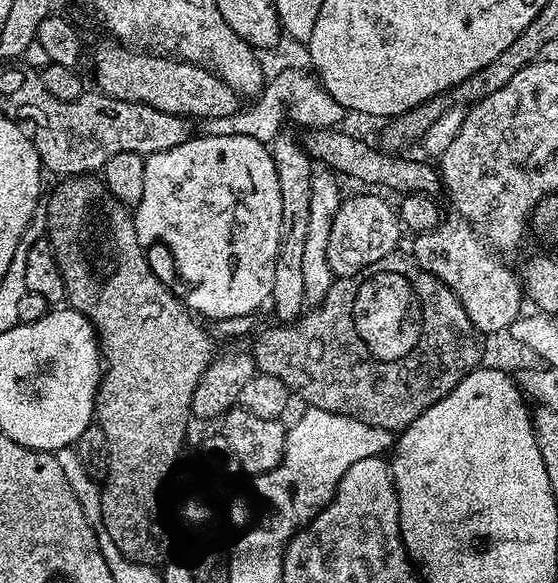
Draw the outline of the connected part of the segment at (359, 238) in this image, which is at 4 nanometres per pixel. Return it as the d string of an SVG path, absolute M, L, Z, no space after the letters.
M354 196L351 200L343 199L331 226L331 237L328 238L327 258L335 277L351 276L364 270L372 262L384 258L395 251L398 244L398 228L400 229L399 213L386 200L378 196Z

